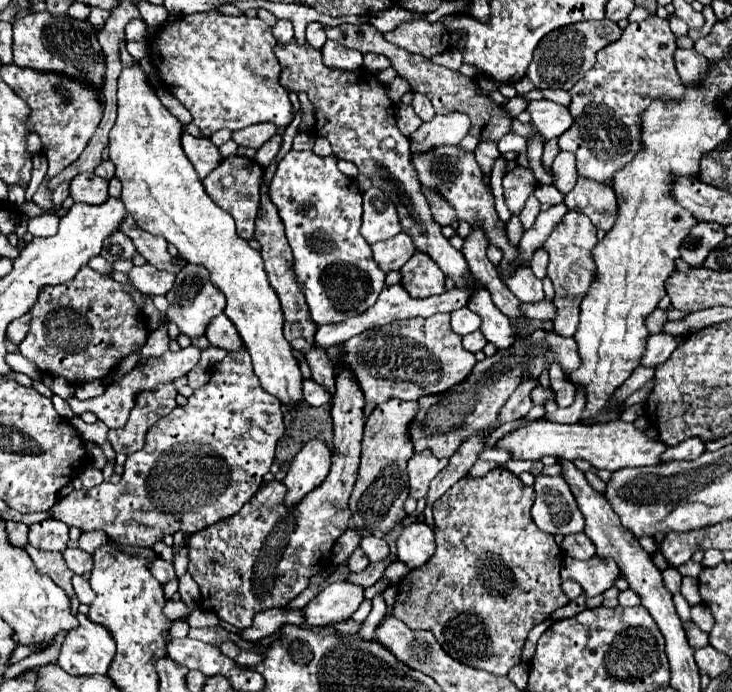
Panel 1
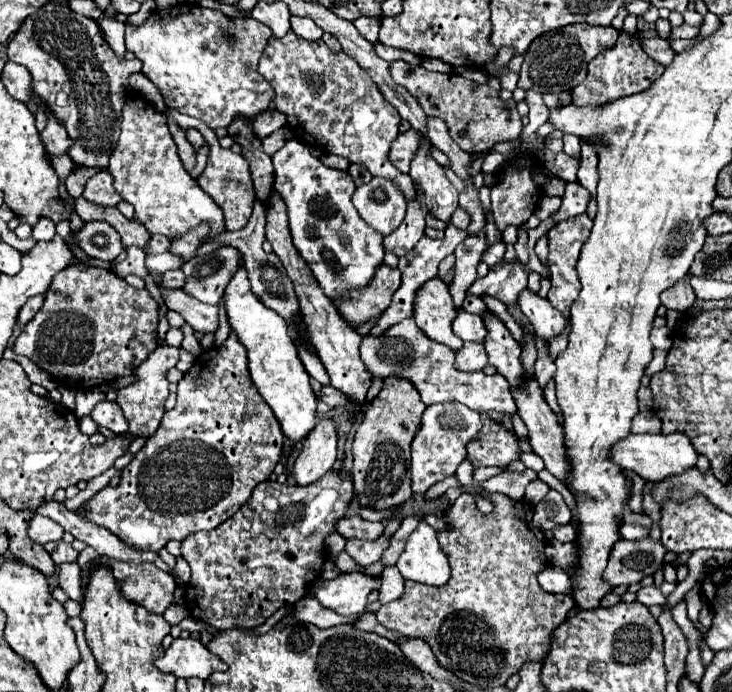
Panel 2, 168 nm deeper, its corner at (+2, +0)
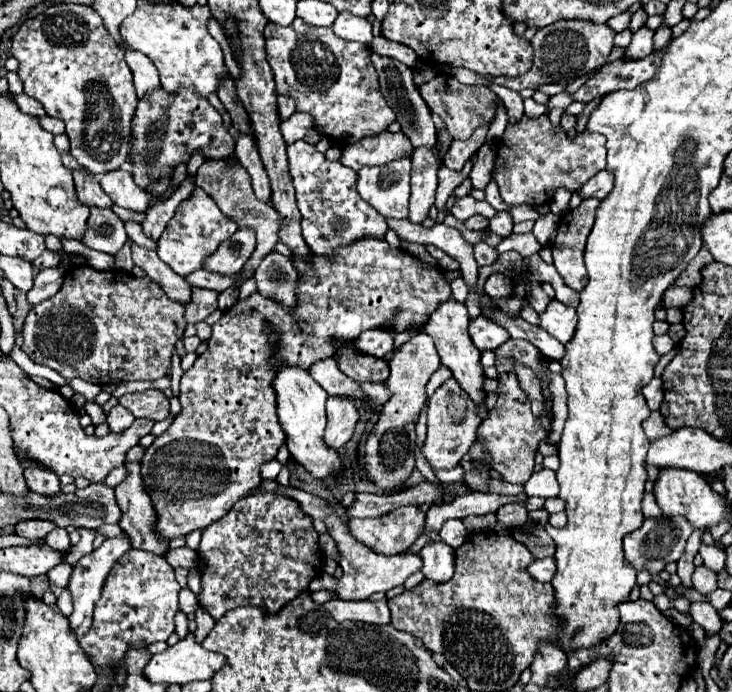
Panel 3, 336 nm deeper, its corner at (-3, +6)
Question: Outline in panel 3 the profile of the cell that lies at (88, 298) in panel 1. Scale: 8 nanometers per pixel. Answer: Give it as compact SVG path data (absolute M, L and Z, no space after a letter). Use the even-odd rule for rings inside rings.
M84 264L68 276L56 296L40 302L30 310L22 330L22 350L42 366L50 366L64 378L82 378L92 384L108 384L116 380L156 380L170 368L174 344L186 328L184 306L170 300L164 290L150 278L136 278L118 274L114 270L100 272Z

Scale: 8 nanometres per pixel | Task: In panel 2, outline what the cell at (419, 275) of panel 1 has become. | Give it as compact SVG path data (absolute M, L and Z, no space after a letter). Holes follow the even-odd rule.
M439 278L429 280L419 288L413 318L427 338L449 346L453 352L457 352L463 346L463 340L455 336L451 328L453 320L457 318L457 308L453 304L447 284Z

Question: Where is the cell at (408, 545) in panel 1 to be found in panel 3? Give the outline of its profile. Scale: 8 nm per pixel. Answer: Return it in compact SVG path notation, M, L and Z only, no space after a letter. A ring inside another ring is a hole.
M428 542L420 550L420 572L434 582L448 582L454 574L454 548L444 542Z

